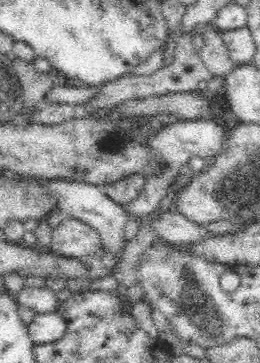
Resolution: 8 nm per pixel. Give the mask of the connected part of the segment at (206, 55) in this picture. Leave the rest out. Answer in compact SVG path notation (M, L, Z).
M212 25L201 26L200 33L205 34L205 40L197 55L211 73L211 77L228 75L237 64L229 57L230 53L220 33L216 34Z

